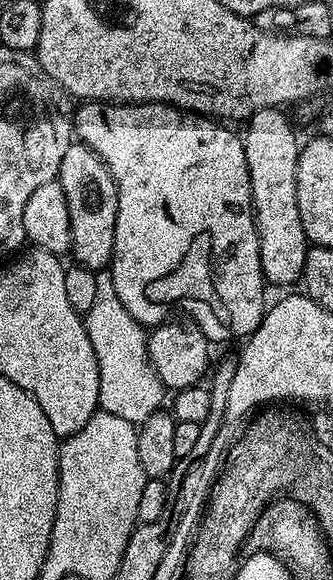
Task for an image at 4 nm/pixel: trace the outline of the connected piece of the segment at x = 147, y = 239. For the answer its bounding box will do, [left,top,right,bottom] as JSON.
[73,101,265,345]

